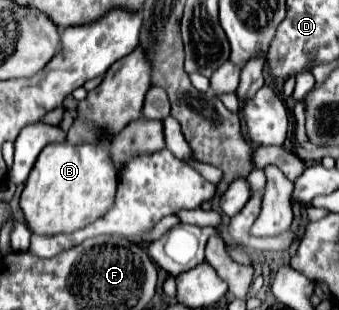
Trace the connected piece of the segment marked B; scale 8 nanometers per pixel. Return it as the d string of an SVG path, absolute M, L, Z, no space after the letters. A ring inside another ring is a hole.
M68 141L46 145L26 179L20 195L20 207L26 215L28 227L38 235L72 233L86 223L102 217L114 201L116 167L112 155L100 143L72 145Z

